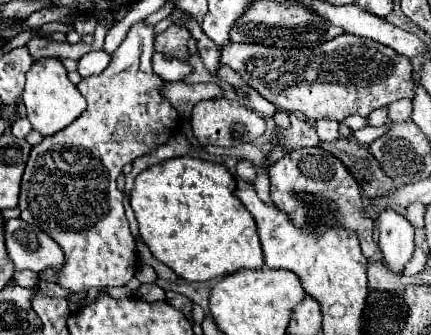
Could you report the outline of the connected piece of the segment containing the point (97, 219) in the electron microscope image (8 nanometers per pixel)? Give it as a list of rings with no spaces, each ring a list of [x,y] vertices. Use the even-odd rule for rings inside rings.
[[[144,19],[134,23],[128,31],[122,45],[112,53],[112,63],[100,75],[84,77],[78,83],[78,91],[88,101],[88,107],[76,123],[70,123],[64,131],[44,137],[36,147],[32,147],[24,175],[22,175],[22,191],[20,191],[20,219],[40,227],[48,233],[58,245],[64,249],[66,265],[54,273],[40,273],[42,281],[58,283],[62,287],[72,289],[74,293],[88,291],[92,287],[118,287],[126,285],[136,269],[136,243],[128,227],[128,219],[124,213],[122,193],[116,187],[116,177],[126,163],[148,155],[158,145],[168,141],[168,131],[178,119],[178,111],[168,105],[160,97],[160,77],[152,73],[152,55],[154,55],[154,27]]]

